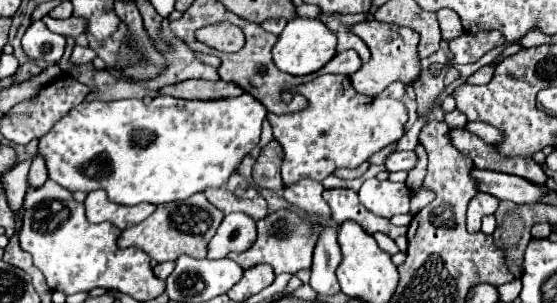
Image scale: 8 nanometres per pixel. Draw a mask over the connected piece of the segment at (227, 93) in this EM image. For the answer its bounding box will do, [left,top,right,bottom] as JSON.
[162,81,244,101]

